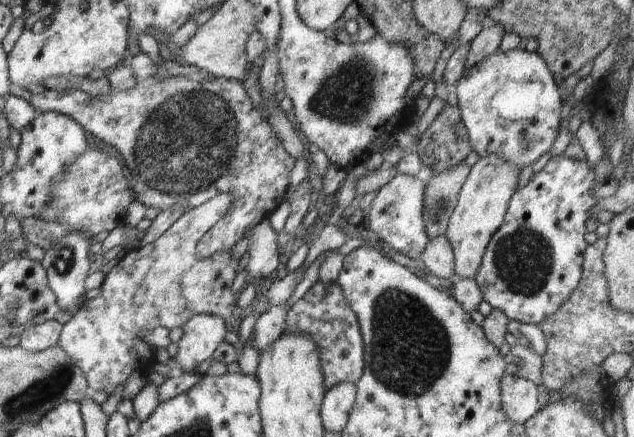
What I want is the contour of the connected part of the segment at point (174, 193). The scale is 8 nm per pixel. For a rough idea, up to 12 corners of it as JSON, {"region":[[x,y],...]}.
{"region":[[236,79],[32,94],[114,146],[134,200],[234,204],[206,260],[286,199],[294,159]]}

